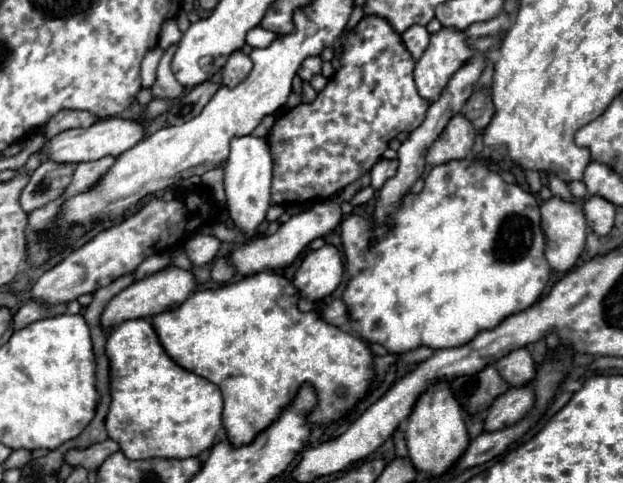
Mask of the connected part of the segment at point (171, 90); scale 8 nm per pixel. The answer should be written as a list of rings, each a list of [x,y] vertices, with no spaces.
[[[170,46],[158,64],[156,82],[150,88],[152,96],[156,96],[156,98],[172,98],[174,100],[184,92],[184,88],[176,82],[172,70],[170,70],[170,52],[174,52],[174,50],[176,50],[176,46]]]

